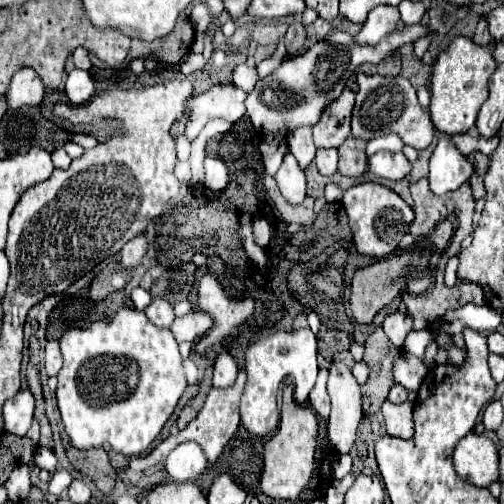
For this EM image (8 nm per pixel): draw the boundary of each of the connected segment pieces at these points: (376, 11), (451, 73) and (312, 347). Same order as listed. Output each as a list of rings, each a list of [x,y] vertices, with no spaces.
[[[377,6],[369,12],[367,22],[361,26],[361,30],[355,34],[359,44],[375,46],[381,38],[395,32],[399,22],[399,10],[393,6]]]
[[[453,38],[447,50],[439,54],[431,76],[429,116],[433,126],[443,134],[465,134],[475,126],[481,104],[487,100],[487,84],[497,68],[491,56],[491,46],[475,46],[469,38]]]
[[[295,330],[295,332],[275,332],[253,346],[249,346],[245,354],[245,372],[247,382],[241,396],[241,424],[247,428],[253,436],[267,436],[277,430],[279,426],[279,406],[277,406],[277,390],[279,384],[291,376],[295,384],[295,400],[303,404],[315,386],[317,380],[317,340],[315,334],[307,330]]]

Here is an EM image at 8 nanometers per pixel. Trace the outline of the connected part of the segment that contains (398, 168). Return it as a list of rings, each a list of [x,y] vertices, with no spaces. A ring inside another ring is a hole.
[[[381,150],[369,158],[369,172],[387,180],[401,180],[411,172],[411,162],[403,152]]]

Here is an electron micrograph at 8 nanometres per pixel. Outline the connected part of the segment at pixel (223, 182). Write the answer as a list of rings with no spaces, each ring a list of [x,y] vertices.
[[[205,160],[205,186],[221,196],[225,196],[225,192],[229,190],[229,172],[221,160]]]

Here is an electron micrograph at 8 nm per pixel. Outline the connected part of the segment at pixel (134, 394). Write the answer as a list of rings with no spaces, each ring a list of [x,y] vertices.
[[[123,308],[111,322],[65,332],[59,344],[65,362],[57,374],[57,402],[71,444],[95,448],[107,442],[125,456],[145,452],[187,388],[183,360],[171,330],[157,328],[143,312]]]

